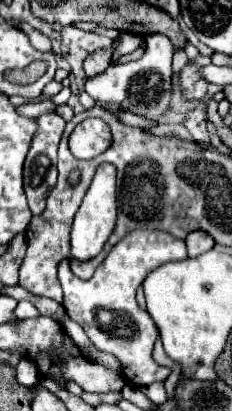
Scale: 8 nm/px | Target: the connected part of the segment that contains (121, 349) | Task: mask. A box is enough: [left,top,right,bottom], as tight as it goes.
[60,230,186,386]

